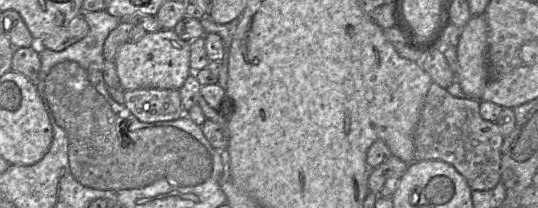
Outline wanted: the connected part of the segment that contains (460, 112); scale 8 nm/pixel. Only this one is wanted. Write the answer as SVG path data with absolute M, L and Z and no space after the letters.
M432 83L415 130L415 160L444 161L452 165L467 180L472 190L487 191L493 189L500 181L501 147L505 137L500 132L497 123L481 117L480 102L471 98L456 98L446 89Z

